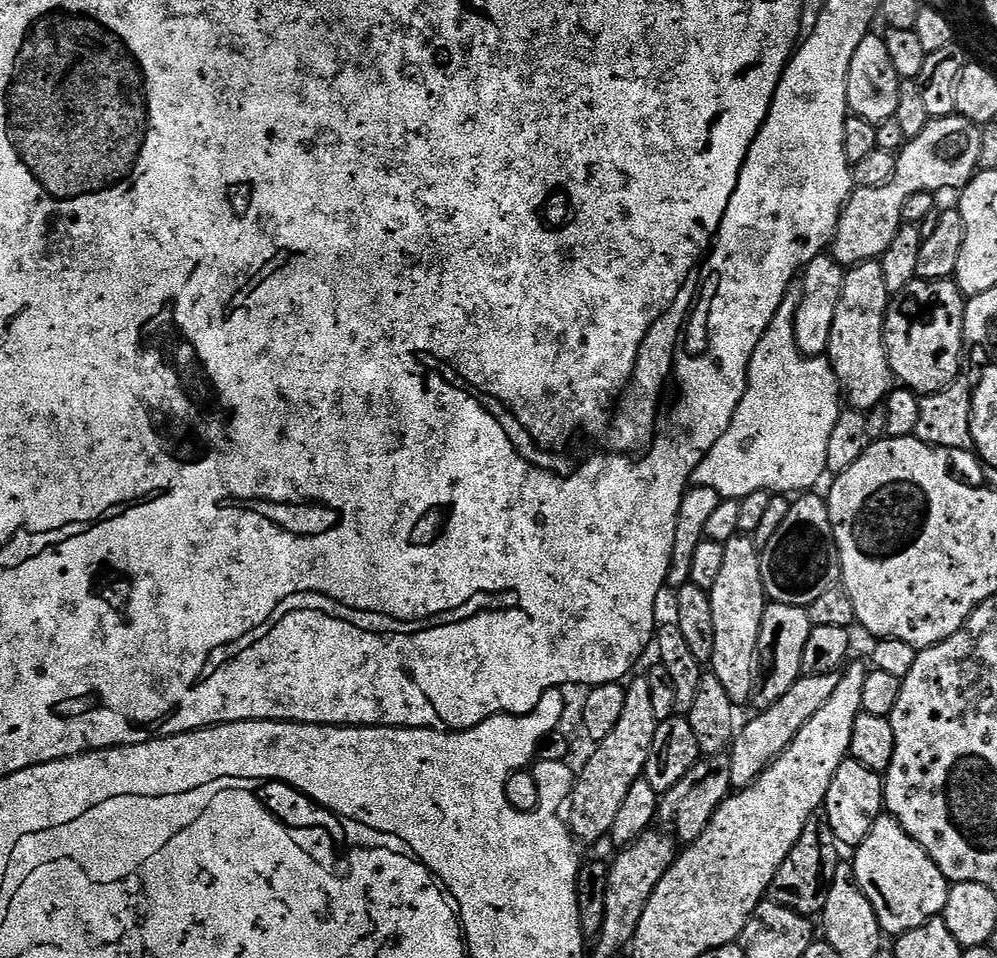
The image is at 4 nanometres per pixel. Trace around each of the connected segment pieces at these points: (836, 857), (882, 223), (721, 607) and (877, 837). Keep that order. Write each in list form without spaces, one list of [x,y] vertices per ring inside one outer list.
[[[823,814],[812,815],[806,822],[798,842],[792,847],[791,854],[776,871],[776,879],[773,880],[771,886],[771,891],[776,892],[775,899],[785,908],[793,908],[801,914],[819,913],[824,907],[828,897],[828,888],[841,863],[840,851],[842,851],[841,845],[830,826],[828,817]]]
[[[955,115],[929,119],[926,130],[918,138],[907,141],[896,157],[896,170],[888,184],[881,188],[856,188],[836,227],[836,237],[830,245],[830,255],[842,265],[879,260],[894,242],[902,226],[902,210],[914,194],[940,194],[943,188],[963,190],[981,167],[981,125],[965,116]]]
[[[737,534],[724,545],[726,559],[721,573],[718,574],[718,582],[714,582],[710,590],[714,610],[714,654],[710,668],[737,706],[743,706],[747,700],[753,699],[754,689],[758,684],[760,631],[766,607],[760,565],[762,552],[752,540],[755,539]]]
[[[881,815],[870,834],[855,849],[854,879],[878,914],[885,933],[903,934],[939,917],[948,901],[950,882],[917,840],[891,815]]]

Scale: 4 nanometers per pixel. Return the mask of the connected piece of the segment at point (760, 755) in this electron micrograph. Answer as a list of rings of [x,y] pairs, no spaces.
[[[835,672],[821,676],[801,675],[794,687],[788,690],[774,706],[764,708],[761,716],[754,717],[745,728],[743,725],[737,731],[730,749],[733,785],[753,784],[794,742],[794,738],[802,730],[802,726],[806,726],[806,722],[810,722],[810,718],[814,718],[814,714],[818,714],[818,710],[822,710],[822,706],[826,706],[830,694],[834,694],[839,682],[840,676]]]

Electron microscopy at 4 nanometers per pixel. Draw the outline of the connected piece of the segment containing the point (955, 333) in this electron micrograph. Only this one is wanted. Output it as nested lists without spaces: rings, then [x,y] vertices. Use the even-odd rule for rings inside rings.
[[[951,279],[910,281],[889,303],[884,345],[893,377],[917,393],[940,394],[961,375],[966,297]]]

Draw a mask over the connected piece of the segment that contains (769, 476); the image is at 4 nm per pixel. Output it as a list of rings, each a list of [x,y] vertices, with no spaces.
[[[793,282],[784,295],[782,306],[778,306],[778,314],[770,318],[770,326],[766,326],[766,334],[762,334],[748,363],[748,385],[734,410],[732,421],[694,470],[691,483],[695,487],[709,488],[725,500],[739,502],[755,492],[804,494],[815,489],[812,487],[826,476],[826,450],[830,447],[834,422],[838,422],[842,411],[842,393],[832,363],[824,356],[806,356],[798,346],[796,315],[803,297],[803,283]]]

